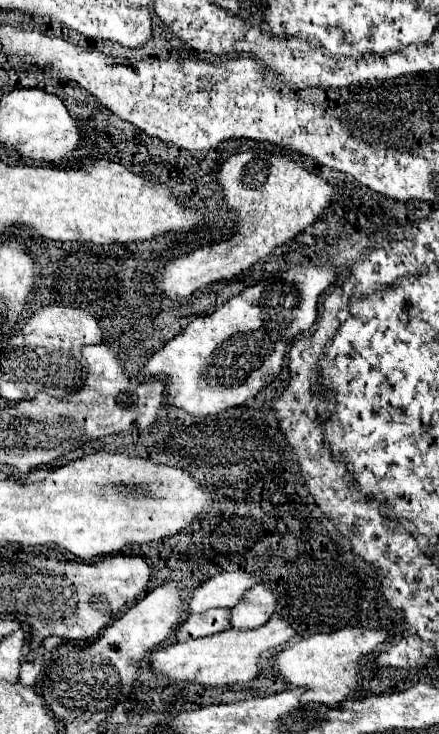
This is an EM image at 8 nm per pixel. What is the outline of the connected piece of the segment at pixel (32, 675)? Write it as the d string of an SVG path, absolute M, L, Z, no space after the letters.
M24 662L22 668L20 668L20 682L28 684L28 686L34 686L38 682L40 674L42 674L42 670L38 670L32 662Z

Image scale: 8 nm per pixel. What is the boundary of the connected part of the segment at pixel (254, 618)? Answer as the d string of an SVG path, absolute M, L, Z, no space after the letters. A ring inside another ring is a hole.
M258 584L254 588L250 588L246 592L246 596L242 598L242 602L238 602L238 606L232 608L232 628L258 628L262 626L270 614L276 610L276 602L278 598L274 596L274 592L264 586Z

